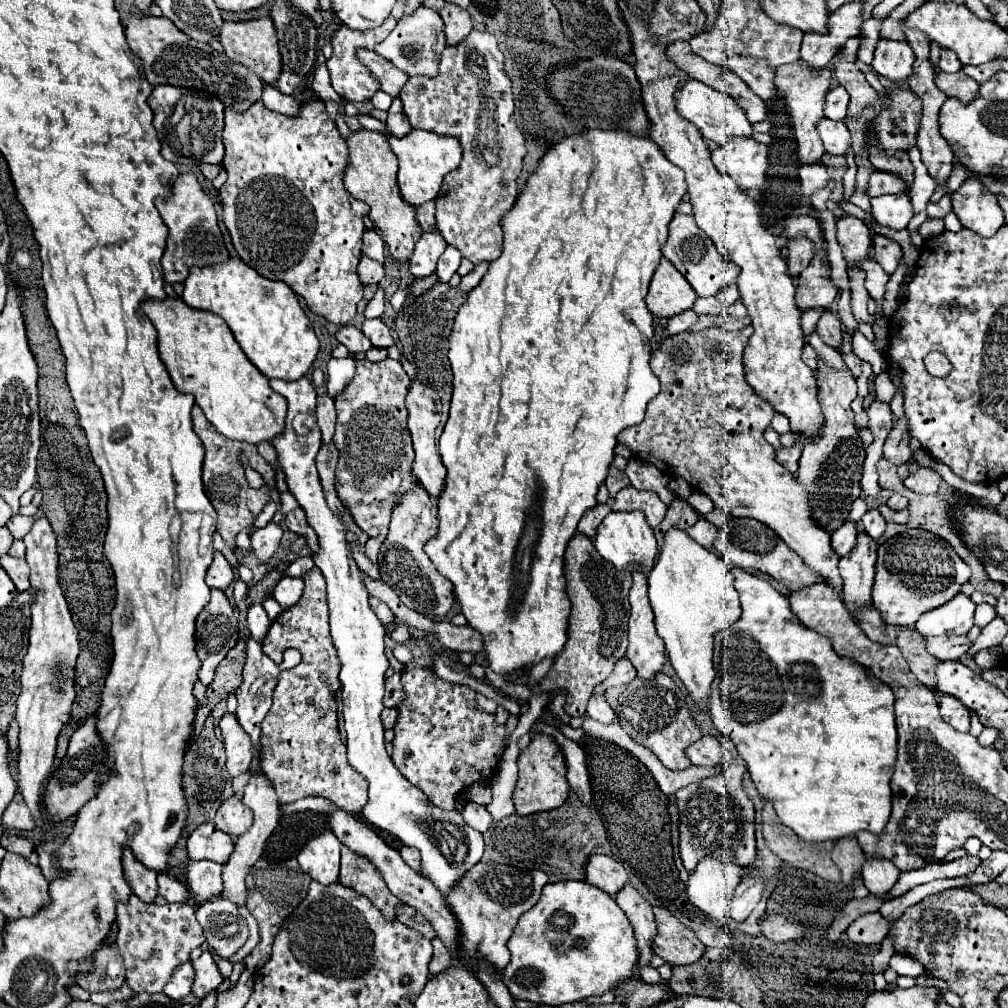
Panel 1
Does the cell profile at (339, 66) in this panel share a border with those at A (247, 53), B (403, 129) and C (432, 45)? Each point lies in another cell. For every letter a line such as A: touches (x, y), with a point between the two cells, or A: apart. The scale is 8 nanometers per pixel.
A: apart
B: apart
C: touches (386, 36)

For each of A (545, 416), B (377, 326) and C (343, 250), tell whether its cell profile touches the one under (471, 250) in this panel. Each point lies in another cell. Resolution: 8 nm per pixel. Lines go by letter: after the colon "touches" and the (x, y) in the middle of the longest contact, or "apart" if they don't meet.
A: touches (502, 228)
B: apart
C: apart

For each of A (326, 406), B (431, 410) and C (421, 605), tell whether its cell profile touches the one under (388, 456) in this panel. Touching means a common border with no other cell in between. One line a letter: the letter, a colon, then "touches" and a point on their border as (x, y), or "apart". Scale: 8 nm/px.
A: touches (335, 420)
B: touches (409, 431)
C: touches (390, 520)

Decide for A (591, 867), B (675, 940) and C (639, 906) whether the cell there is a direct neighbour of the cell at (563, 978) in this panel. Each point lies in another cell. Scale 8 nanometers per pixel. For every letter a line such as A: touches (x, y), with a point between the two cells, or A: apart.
A: touches (599, 888)
B: apart
C: touches (633, 928)

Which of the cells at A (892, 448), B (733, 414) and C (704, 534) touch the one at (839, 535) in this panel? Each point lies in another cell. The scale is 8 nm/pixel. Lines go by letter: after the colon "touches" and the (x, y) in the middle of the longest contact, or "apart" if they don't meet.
A: apart
B: touches (832, 548)
C: apart

